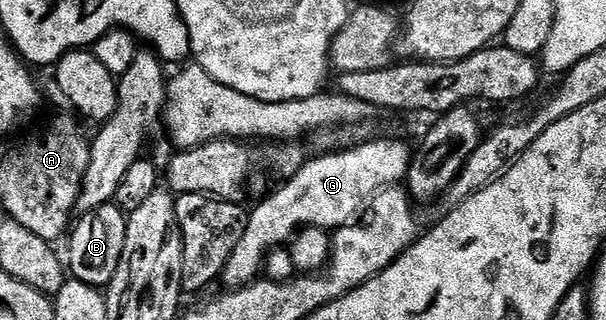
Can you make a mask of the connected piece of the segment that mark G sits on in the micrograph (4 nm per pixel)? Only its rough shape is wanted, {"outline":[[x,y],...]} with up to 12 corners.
{"outline":[[404,142],[312,157],[247,215],[225,287],[313,226],[355,223],[407,179]]}

